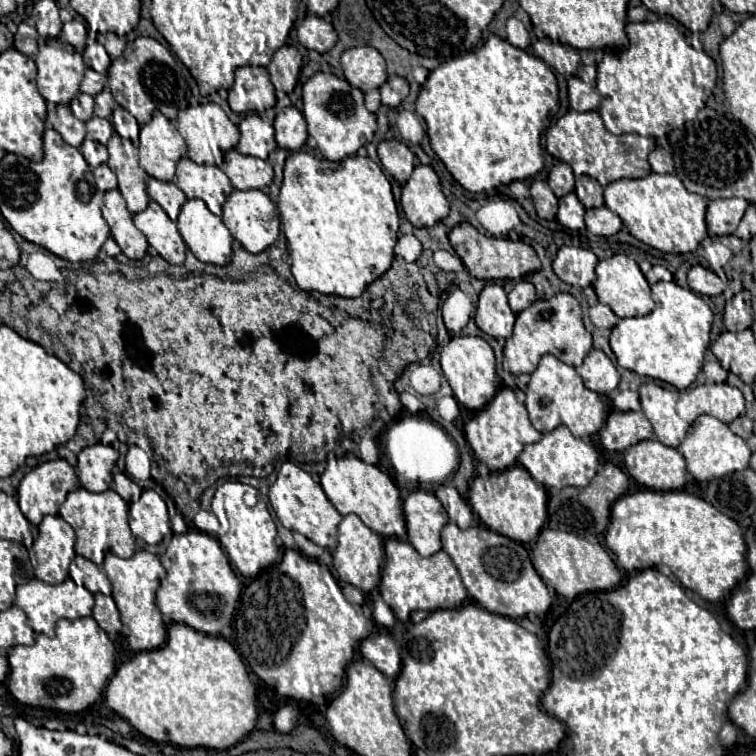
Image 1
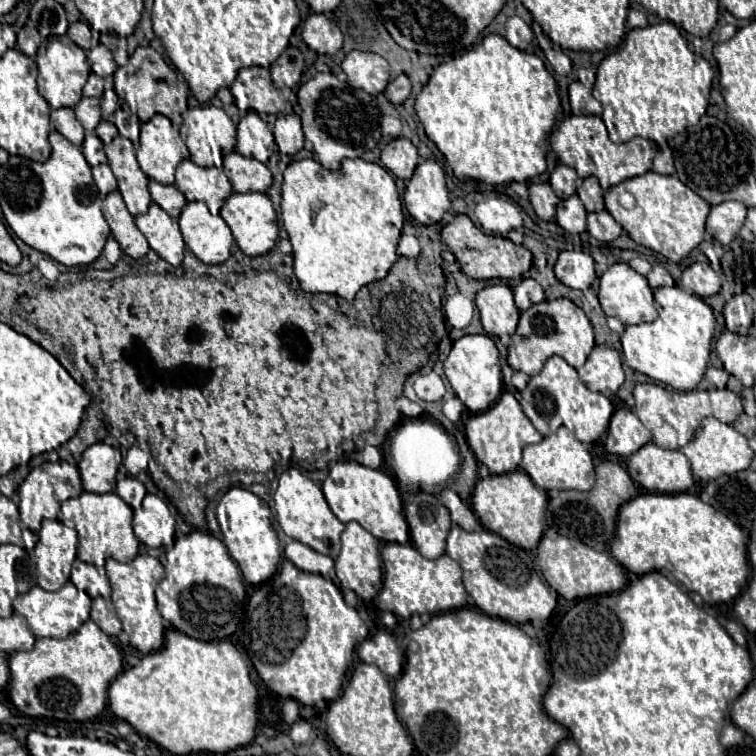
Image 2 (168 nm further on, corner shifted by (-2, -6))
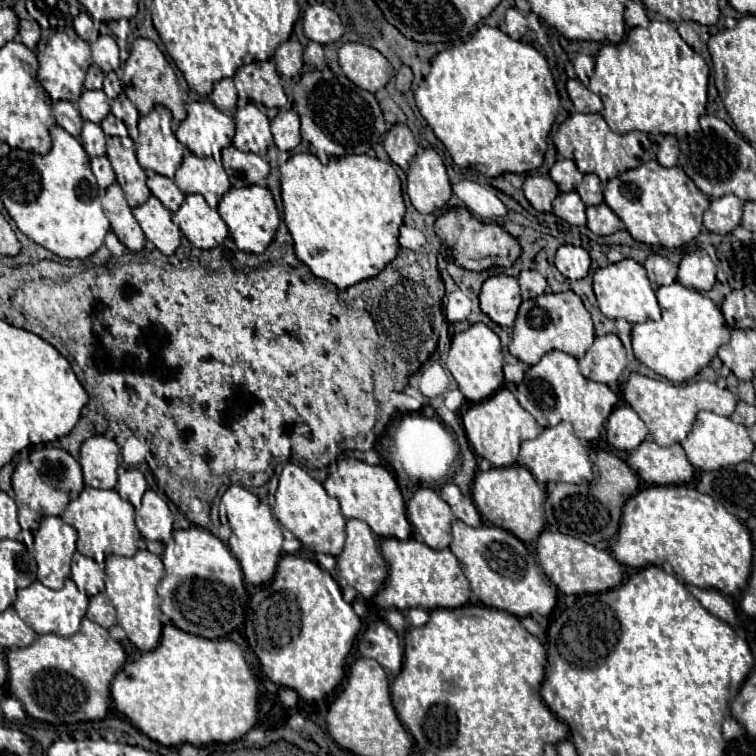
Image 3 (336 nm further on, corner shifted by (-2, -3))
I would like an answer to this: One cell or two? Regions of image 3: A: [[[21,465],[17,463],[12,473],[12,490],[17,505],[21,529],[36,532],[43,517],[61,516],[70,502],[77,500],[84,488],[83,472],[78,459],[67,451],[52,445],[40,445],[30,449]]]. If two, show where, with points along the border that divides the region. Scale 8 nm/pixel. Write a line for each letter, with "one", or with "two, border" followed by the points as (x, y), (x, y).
A: one

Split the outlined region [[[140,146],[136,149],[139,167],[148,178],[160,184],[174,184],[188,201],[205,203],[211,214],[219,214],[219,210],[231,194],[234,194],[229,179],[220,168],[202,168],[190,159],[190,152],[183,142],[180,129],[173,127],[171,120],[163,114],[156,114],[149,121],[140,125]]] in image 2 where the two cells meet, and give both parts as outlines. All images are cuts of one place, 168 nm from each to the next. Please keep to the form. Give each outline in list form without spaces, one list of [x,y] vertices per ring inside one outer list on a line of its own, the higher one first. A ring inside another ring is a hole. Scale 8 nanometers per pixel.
[[[156,114],[141,123],[140,129],[140,146],[136,149],[139,167],[148,178],[160,184],[174,184],[177,166],[190,159],[180,129],[174,128],[171,120],[163,114]]]
[[[185,159],[177,166],[174,185],[188,201],[205,203],[211,214],[219,210],[231,194],[234,194],[229,179],[220,168],[202,168],[191,159]]]

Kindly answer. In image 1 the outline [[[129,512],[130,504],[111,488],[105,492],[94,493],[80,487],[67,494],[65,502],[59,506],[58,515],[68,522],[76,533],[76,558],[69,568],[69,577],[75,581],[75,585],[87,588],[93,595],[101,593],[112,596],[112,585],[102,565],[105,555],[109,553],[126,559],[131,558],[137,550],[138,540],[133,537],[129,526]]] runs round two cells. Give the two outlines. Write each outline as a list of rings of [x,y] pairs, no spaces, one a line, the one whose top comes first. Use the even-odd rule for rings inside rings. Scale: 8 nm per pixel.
[[[80,487],[67,494],[65,502],[59,506],[58,515],[75,530],[76,555],[84,556],[87,560],[102,567],[105,555],[113,553],[119,558],[131,558],[137,550],[136,537],[133,537],[129,526],[130,504],[125,502],[115,490],[111,488],[105,492],[88,492]]]
[[[76,555],[71,562],[69,577],[75,581],[75,585],[87,588],[93,595],[101,593],[104,596],[112,596],[112,585],[106,572],[84,556]]]

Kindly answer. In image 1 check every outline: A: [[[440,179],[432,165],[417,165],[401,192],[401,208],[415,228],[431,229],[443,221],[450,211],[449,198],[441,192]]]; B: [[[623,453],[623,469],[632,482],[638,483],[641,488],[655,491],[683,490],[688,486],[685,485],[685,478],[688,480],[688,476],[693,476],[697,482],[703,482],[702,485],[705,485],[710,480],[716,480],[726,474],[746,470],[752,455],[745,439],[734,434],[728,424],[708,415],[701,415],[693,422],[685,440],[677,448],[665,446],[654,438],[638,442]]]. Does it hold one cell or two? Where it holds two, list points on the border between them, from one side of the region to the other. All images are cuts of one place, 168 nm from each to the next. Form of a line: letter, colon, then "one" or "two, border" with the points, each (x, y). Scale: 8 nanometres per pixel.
A: one
B: two, border (676, 448), (684, 458), (687, 476)

